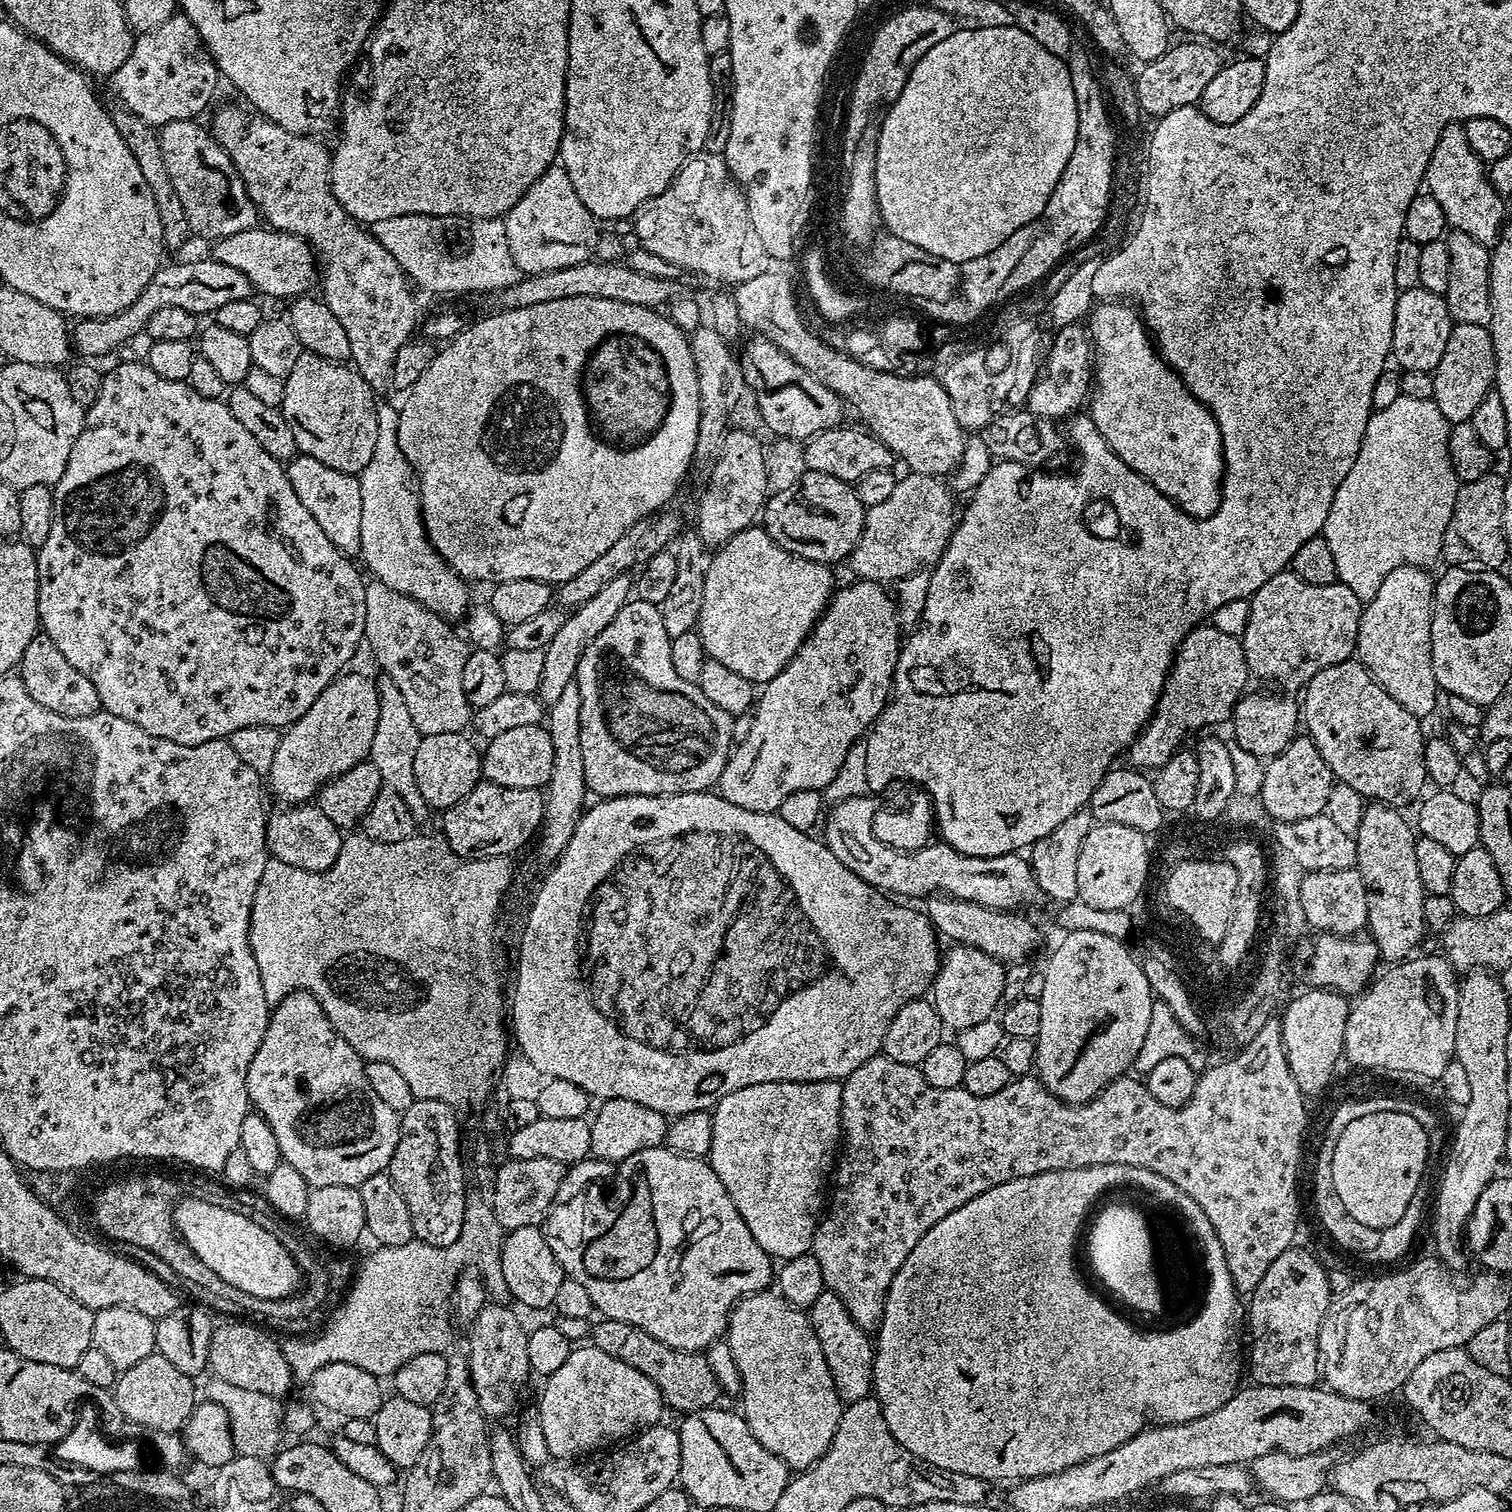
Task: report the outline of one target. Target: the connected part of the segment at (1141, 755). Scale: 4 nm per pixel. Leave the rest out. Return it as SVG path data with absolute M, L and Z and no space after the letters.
M1210 622L1190 630L1172 657L1172 668L1160 691L1160 701L1143 732L1127 749L1127 763L1137 770L1155 770L1175 752L1181 751L1184 739L1207 724L1220 724L1232 716L1235 706L1245 695L1250 673L1243 656L1241 637L1222 634Z

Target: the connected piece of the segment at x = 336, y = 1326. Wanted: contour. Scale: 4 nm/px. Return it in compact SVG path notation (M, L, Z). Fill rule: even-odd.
M469 1187L462 1234L458 1234L454 1246L435 1248L413 1238L402 1246L373 1247L373 1252L358 1264L348 1291L335 1305L322 1330L307 1338L283 1341L293 1381L308 1382L316 1371L330 1363L353 1363L374 1376L388 1378L418 1354L444 1352L448 1348L448 1312L450 1316L454 1285L471 1269L468 1267L479 1258L480 1251L501 1236L500 1223L494 1218L485 1189L483 1192Z

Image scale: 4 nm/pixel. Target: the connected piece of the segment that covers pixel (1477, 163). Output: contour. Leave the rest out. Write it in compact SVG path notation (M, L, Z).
M1463 123L1448 124L1446 130L1438 134L1438 146L1434 146L1434 154L1430 154L1423 187L1427 195L1437 200L1438 206L1442 206L1442 214L1446 214L1449 225L1455 231L1470 234L1470 238L1489 246L1496 243L1506 223L1506 200L1488 180L1485 161L1478 159L1474 150L1470 150Z

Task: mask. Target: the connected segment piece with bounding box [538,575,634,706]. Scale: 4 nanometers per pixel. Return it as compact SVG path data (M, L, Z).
M631 575L619 576L614 578L614 582L602 586L602 590L598 590L598 594L594 594L594 598L590 598L590 602L582 602L582 606L578 606L565 615L558 634L554 634L550 646L543 651L542 682L538 695L545 706L558 702L562 689L573 684L578 670L578 662L582 662L582 654L590 646L590 642L594 642L594 638L598 638L598 634L602 634L602 630L606 630L606 626L610 626L610 622L614 622L614 618L618 618L618 610L622 610L622 606L633 599L633 596L633 577Z

